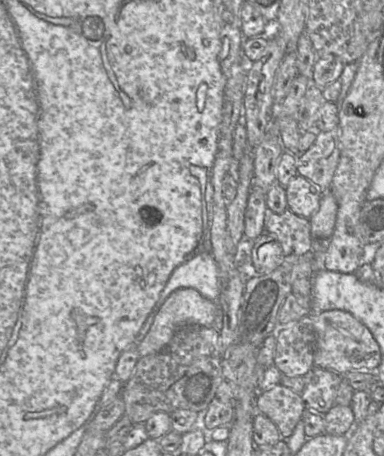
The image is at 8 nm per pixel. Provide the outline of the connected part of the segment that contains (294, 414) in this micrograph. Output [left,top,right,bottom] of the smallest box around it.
[256,383,305,439]

